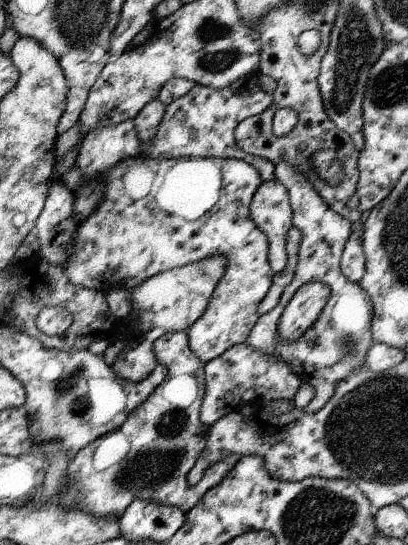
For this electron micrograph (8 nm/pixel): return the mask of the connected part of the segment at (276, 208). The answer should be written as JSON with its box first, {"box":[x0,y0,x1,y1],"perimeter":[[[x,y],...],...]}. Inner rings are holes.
{"box":[250,180,294,272],"perimeter":[[[278,180],[264,182],[250,206],[250,217],[270,243],[269,263],[275,272],[287,267],[287,235],[294,228],[287,188]]]}

